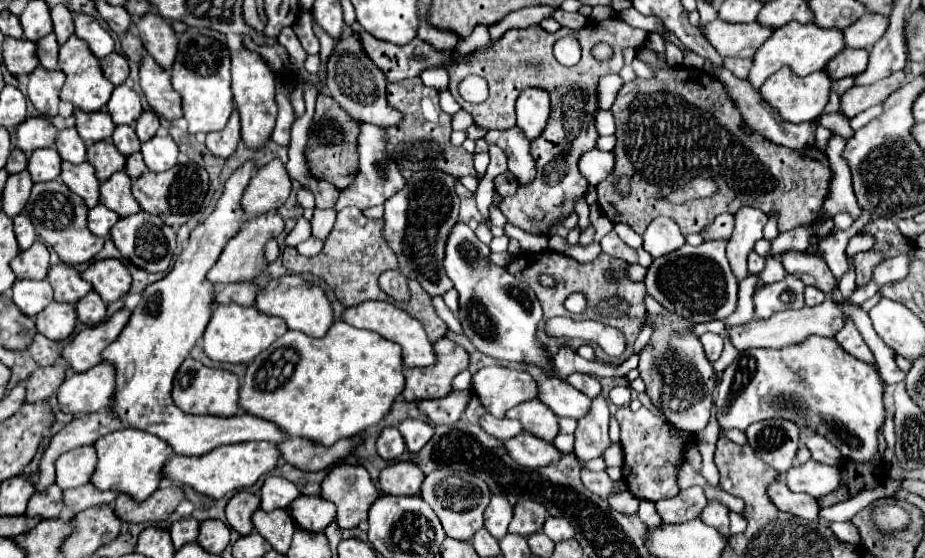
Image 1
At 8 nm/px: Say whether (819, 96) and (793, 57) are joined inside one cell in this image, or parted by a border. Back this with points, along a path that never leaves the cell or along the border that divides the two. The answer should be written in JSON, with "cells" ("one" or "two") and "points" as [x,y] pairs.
{"cells":"two","points":[[759,89],[763,86],[765,80],[769,79],[769,76],[778,72],[782,67],[791,68],[799,76],[808,76],[813,72],[825,69]]}

